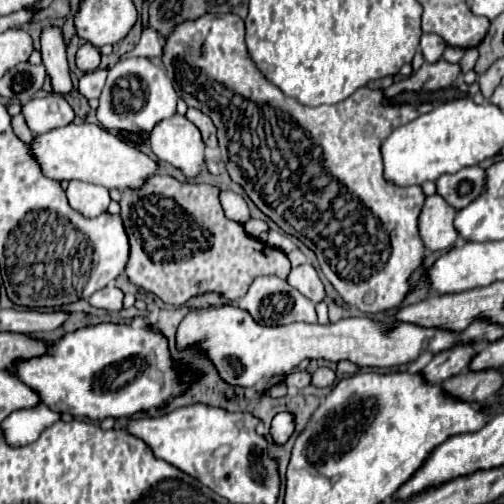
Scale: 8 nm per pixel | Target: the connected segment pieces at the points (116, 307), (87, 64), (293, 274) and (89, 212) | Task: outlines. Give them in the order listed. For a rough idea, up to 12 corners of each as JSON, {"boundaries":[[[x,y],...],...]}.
{"boundaries":[[[109,284],[89,298],[95,308],[123,310],[123,292]],[[83,44],[77,50],[77,68],[99,68],[99,48]],[[311,264],[291,268],[287,282],[311,302],[325,298]],[[69,182],[71,208],[87,218],[107,212],[107,188]]]}

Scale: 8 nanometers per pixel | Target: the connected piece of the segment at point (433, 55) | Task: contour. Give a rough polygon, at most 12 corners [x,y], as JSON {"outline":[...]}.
{"outline":[[435,34],[421,36],[421,52],[427,62],[437,62],[445,42]]}

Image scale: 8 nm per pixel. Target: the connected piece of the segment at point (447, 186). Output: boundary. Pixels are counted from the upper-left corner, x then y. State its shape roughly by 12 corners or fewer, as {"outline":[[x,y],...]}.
{"outline":[[481,166],[443,174],[441,194],[457,210],[469,206],[487,188]]}

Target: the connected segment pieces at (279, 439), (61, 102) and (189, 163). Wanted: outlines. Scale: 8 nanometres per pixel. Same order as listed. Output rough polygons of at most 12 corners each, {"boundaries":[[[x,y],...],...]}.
{"boundaries":[[[281,412],[273,418],[271,434],[277,444],[293,432],[293,416]],[[63,96],[33,98],[23,106],[35,134],[73,122]],[[185,116],[157,122],[149,144],[161,162],[199,174],[205,144]]]}

